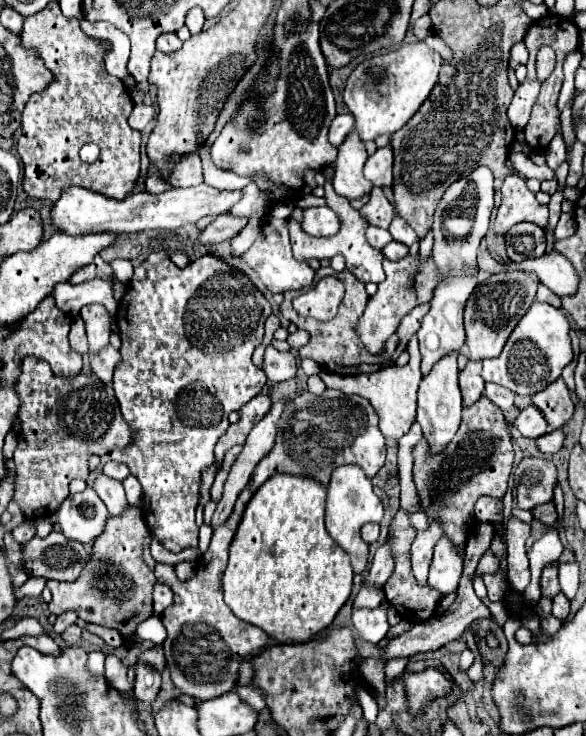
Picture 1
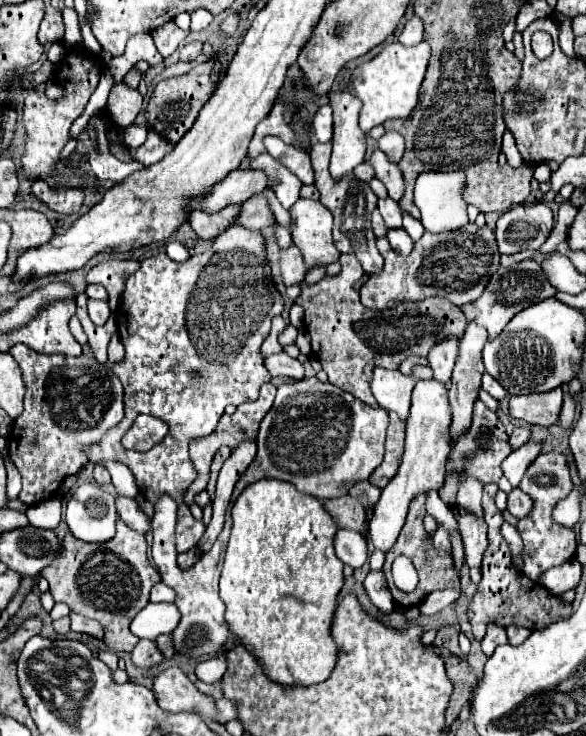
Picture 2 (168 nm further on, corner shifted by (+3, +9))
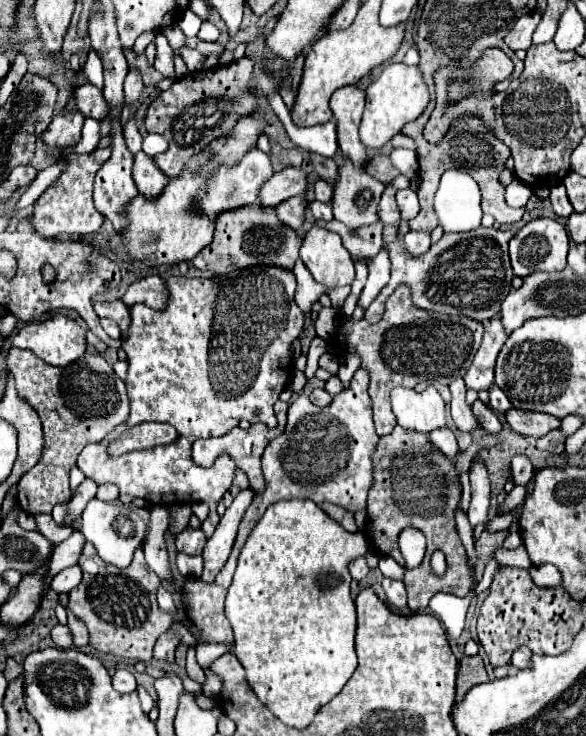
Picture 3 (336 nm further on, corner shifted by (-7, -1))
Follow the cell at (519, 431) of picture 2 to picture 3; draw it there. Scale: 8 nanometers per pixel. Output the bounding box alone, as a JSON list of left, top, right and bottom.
[511,455,533,485]

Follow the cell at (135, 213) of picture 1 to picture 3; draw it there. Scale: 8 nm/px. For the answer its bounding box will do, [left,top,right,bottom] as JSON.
[259,167,309,207]

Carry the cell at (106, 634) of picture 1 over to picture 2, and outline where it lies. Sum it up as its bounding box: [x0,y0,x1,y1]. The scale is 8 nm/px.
[71,613,103,639]

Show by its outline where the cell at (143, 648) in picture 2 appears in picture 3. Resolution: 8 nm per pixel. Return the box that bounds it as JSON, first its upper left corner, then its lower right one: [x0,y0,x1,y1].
[153,633,181,665]

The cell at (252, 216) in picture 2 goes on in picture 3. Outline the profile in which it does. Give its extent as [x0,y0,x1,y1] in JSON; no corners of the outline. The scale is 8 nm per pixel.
[275,195,307,229]

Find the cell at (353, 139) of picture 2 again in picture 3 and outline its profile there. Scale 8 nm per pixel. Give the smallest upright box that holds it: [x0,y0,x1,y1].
[331,85,369,167]

